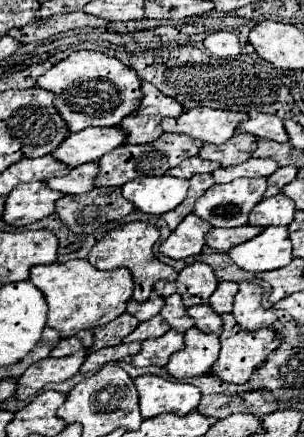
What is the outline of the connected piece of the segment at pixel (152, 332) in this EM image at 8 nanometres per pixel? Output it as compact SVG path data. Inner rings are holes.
M155 316L147 322L141 322L129 336L125 336L123 342L129 344L129 342L143 342L143 340L149 340L149 338L159 338L167 330L169 330L169 324L161 316Z

